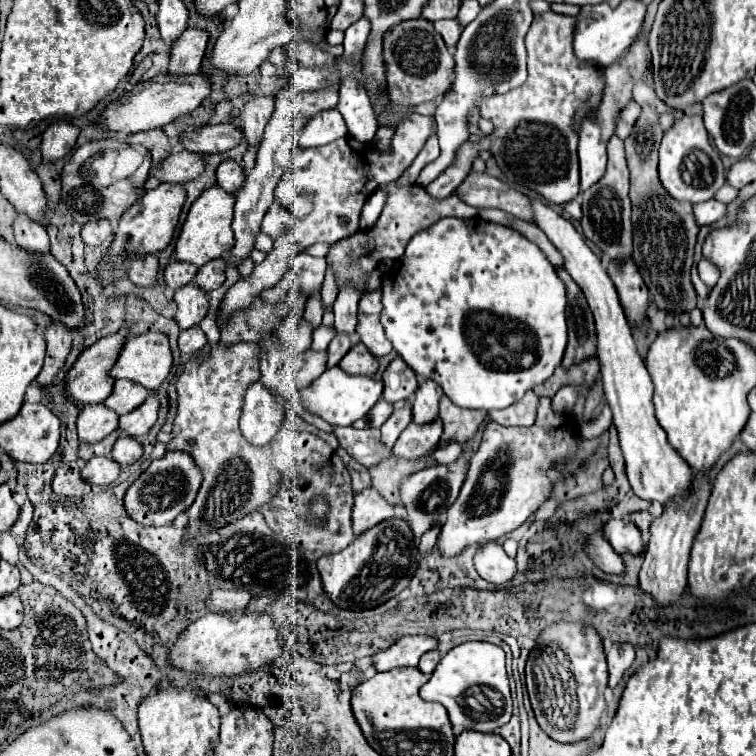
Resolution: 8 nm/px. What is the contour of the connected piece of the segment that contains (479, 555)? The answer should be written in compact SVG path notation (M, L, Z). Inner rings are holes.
M486 542L474 556L474 564L478 574L494 584L494 586L504 586L516 576L516 562L506 556L502 546L496 542Z

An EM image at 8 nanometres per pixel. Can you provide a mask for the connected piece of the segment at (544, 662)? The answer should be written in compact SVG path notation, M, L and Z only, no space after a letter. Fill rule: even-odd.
M568 622L546 628L528 656L526 686L534 716L552 740L558 740L558 744L576 744L592 738L606 712L604 690L608 686L606 658L594 628Z

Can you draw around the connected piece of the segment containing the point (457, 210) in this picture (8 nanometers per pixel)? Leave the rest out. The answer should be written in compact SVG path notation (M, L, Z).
M392 182L382 188L388 190L388 200L386 200L386 206L384 206L380 218L376 220L376 224L368 230L358 230L356 234L348 236L346 240L332 244L326 254L326 262L334 268L334 278L336 278L338 288L344 288L346 282L352 282L364 294L368 290L366 280L368 280L370 272L374 272L378 262L398 260L404 254L406 244L414 234L418 234L426 226L430 228L432 224L436 224L440 218L446 218L446 216L474 218L478 214L476 208L464 204L456 194L452 194L444 200L434 200L418 184L412 184L408 188L396 188L396 184Z

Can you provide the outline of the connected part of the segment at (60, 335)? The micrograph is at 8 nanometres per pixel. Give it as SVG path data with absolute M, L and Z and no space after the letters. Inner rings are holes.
M50 324L44 330L44 340L46 340L46 360L40 376L36 378L38 388L48 388L54 384L56 374L60 372L60 368L64 368L64 362L70 354L72 336L64 324Z

